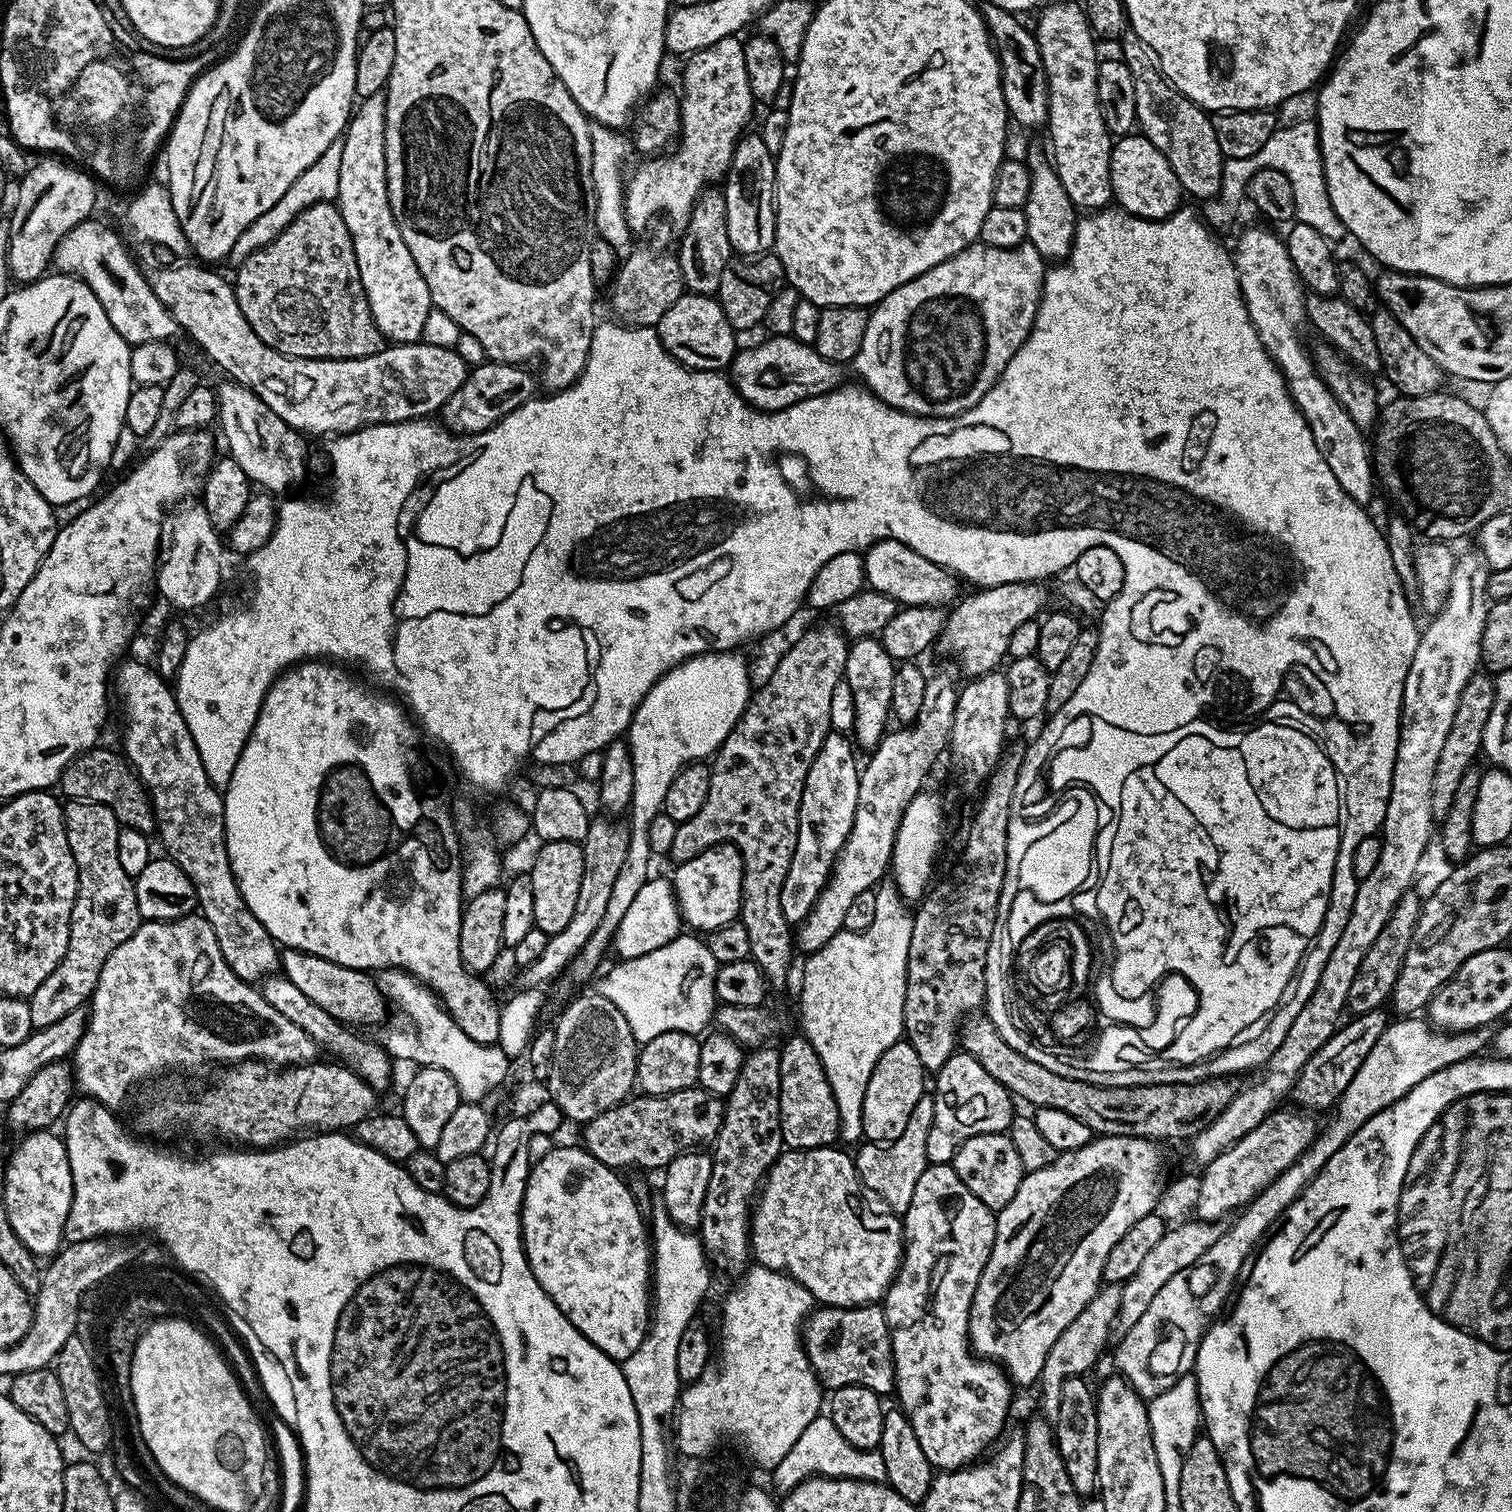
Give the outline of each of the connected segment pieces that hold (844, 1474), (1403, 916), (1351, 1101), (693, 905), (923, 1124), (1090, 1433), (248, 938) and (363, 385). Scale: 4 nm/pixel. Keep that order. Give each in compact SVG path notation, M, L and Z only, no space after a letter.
M821 1414L816 1416L814 1421L803 1430L801 1437L794 1442L793 1449L790 1450L782 1462L778 1464L772 1471L773 1489L780 1494L787 1494L797 1487L802 1481L808 1480L811 1476L828 1476L838 1477L840 1479L850 1480L870 1480L876 1483L885 1481L886 1468L882 1461L882 1456L878 1450L854 1448L846 1442L846 1438L839 1433L837 1426L834 1425L831 1415Z
M1409 890L1394 906L1386 926L1382 926L1382 934L1374 938L1374 946L1366 950L1366 958L1362 958L1362 966L1358 966L1358 974L1354 974L1354 983L1350 985L1350 994L1346 1005L1349 1013L1364 1015L1376 1008L1384 1008L1389 1003L1394 988L1394 982L1400 973L1402 962L1406 958L1406 950L1410 950L1410 938L1414 934L1414 926L1420 917L1421 897L1415 896L1415 891Z
M1409 1017L1407 1024L1396 1021L1389 1023L1338 1099L1334 1108L1336 1115L1325 1130L1323 1127L1312 1140L1311 1146L1241 1211L1242 1216L1235 1222L1234 1228L1226 1230L1198 1263L1174 1274L1174 1278L1170 1278L1170 1282L1158 1290L1154 1302L1146 1306L1146 1314L1142 1314L1142 1318L1138 1318L1138 1322L1125 1331L1128 1332L1124 1336L1125 1342L1140 1344L1140 1349L1122 1353L1120 1360L1132 1371L1127 1373L1126 1379L1141 1396L1151 1398L1162 1395L1195 1369L1200 1340L1221 1315L1220 1307L1229 1303L1228 1294L1244 1260L1246 1262L1249 1259L1250 1250L1257 1247L1260 1236L1262 1238L1273 1227L1272 1222L1287 1211L1289 1205L1307 1188L1309 1181L1327 1167L1333 1154L1374 1114L1403 1098L1430 1074L1448 1068L1459 1060L1479 1055L1479 1051L1493 1041L1496 1033L1491 1025L1487 1025L1475 1031L1441 1034L1420 1018Z
M716 844L684 864L676 864L674 870L676 876L673 875L671 881L676 894L676 903L680 906L683 923L689 929L707 934L739 917L742 907L740 899L743 896L745 899L746 889L744 859L735 844Z
M925 1094L918 1100L918 1104L914 1106L913 1112L910 1114L910 1120L906 1125L906 1130L902 1131L898 1139L892 1143L885 1143L881 1146L879 1143L864 1142L857 1152L854 1152L856 1169L860 1175L860 1181L864 1183L865 1189L873 1197L879 1198L893 1212L902 1214L910 1206L910 1198L914 1198L914 1186L918 1186L918 1178L922 1178L922 1170L926 1170L929 1166L926 1158L926 1138L930 1134L930 1126L934 1122L934 1102L931 1095Z
M1081 1375L1063 1383L1058 1418L1054 1422L1057 1450L1065 1463L1069 1480L1081 1498L1087 1498L1091 1492L1093 1495L1098 1488L1098 1414L1094 1388L1086 1380Z
M125 659L114 672L114 696L115 699L116 696L120 699L120 704L124 707L124 748L122 747L122 755L131 764L132 769L136 771L136 777L143 782L144 789L148 791L152 802L152 813L156 815L156 832L158 833L158 837L160 836L161 842L164 843L165 850L163 851L169 860L173 860L189 876L190 882L193 883L199 911L206 918L206 922L210 922L210 926L214 930L214 938L218 938L218 946L222 950L222 958L226 958L226 966L230 966L230 970L234 970L234 974L238 974L238 978L249 982L263 981L264 977L273 975L281 967L282 952L271 934L266 930L266 926L262 926L262 922L258 922L258 918L254 918L250 906L246 906L246 902L238 890L238 882L234 878L234 870L230 866L230 858L226 850L226 838L224 837L224 797L221 789L215 788L211 778L206 774L204 763L198 754L198 746L190 734L190 726L186 726L186 718L182 718L182 710L178 706L175 691L170 687L169 681L161 676L155 667L148 665L147 668L140 660L127 660Z
M195 263L192 264L176 264L173 268L160 268L156 273L151 273L152 289L154 290L154 294L158 294L158 302L162 302L162 306L166 306L166 310L170 310L170 314L175 318L182 332L185 332L225 372L223 374L225 377L235 380L238 384L244 384L251 392L258 394L258 398L262 398L262 402L266 402L266 406L270 406L270 410L274 410L274 414L278 414L278 418L282 418L282 422L286 422L291 428L295 428L301 434L313 432L316 436L328 436L327 438L330 438L356 432L360 428L366 428L374 424L399 424L402 421L429 417L434 414L432 412L436 411L437 413L443 409L445 402L449 400L455 390L458 390L459 386L462 386L462 382L465 381L470 371L468 365L453 347L434 346L423 340L416 341L413 344L390 344L372 355L367 355L366 358L358 359L300 360L297 356L283 356L278 350L266 346L266 342L262 342L262 338L258 338L258 334L254 334L250 322L246 322L246 318L238 306L235 287L229 281L227 284L218 273L211 272L208 269L211 267L197 266Z

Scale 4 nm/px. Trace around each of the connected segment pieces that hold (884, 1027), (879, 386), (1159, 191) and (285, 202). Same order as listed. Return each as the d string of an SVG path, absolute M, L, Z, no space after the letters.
M884 882L875 889L876 901L878 902L878 910L874 910L874 922L870 922L870 926L861 932L845 932L841 931L834 934L834 938L830 938L830 942L826 942L826 946L822 946L822 950L811 953L807 957L808 960L804 964L804 981L800 984L800 1024L802 1034L814 1046L814 1050L818 1054L818 1058L824 1067L826 1078L830 1082L830 1090L834 1094L834 1102L838 1106L838 1114L840 1115L840 1140L859 1141L863 1137L862 1126L862 1106L863 1099L866 1097L867 1083L870 1082L871 1075L874 1074L875 1067L878 1066L879 1059L882 1054L902 1040L904 1036L904 1003L906 1002L906 974L908 973L908 955L910 954L910 934L912 933L912 916L910 915L909 905L903 896L900 895L895 883Z
M977 242L963 248L958 254L946 258L946 262L926 270L926 274L898 286L871 309L866 326L866 338L862 338L862 346L854 361L854 369L856 368L857 374L861 376L859 379L862 381L863 387L874 393L882 402L889 404L890 407L897 408L899 412L909 412L912 416L961 416L966 410L970 410L978 402L982 402L982 398L996 385L998 378L1006 370L1010 358L1014 358L1014 354L1018 354L1022 342L1026 342L1026 338L1034 326L1034 318L1040 305L1045 271L1044 255L1030 243L1025 242L1013 248L999 248Z
M1129 134L1121 136L1113 143L1110 158L1110 182L1115 203L1131 216L1140 216L1144 220L1166 220L1177 211L1182 197L1182 189L1174 170L1170 170L1170 162L1143 134Z
M343 137L335 139L334 142L330 142L330 146L326 148L322 157L318 158L318 161L314 162L313 166L310 166L308 170L304 170L302 174L299 175L294 185L286 190L286 194L284 194L270 210L264 214L260 214L258 218L238 236L228 257L229 263L232 262L232 265L238 266L250 253L260 249L264 245L268 245L269 242L278 236L281 230L285 229L286 226L293 221L302 209L309 208L310 205L317 203L329 203L338 198L338 175L341 170L343 145Z

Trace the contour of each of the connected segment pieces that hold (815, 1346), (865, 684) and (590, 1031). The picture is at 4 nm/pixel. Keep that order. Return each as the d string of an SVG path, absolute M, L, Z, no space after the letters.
M879 1303L861 1308L830 1308L820 1306L804 1321L802 1329L804 1352L825 1389L835 1390L861 1384L874 1390L881 1398L895 1389L896 1371L892 1365L892 1339L883 1307Z
M856 638L848 645L843 683L853 695L854 740L861 749L864 747L875 750L889 727L888 720L892 716L890 686L894 686L896 665L897 661L892 660L890 654L886 654L879 639Z
M595 994L576 996L561 1010L554 1027L554 1054L546 1087L551 1103L560 1107L565 1121L593 1120L629 1099L628 1091L636 1084L638 1043L630 1023L614 1003Z

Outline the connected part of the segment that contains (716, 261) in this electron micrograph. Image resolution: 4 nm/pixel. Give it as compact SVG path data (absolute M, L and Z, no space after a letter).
M705 187L696 197L682 231L684 237L680 240L678 259L685 289L697 296L715 296L718 285L722 283L722 270L726 270L734 255L730 234L726 234L726 202L719 187Z

